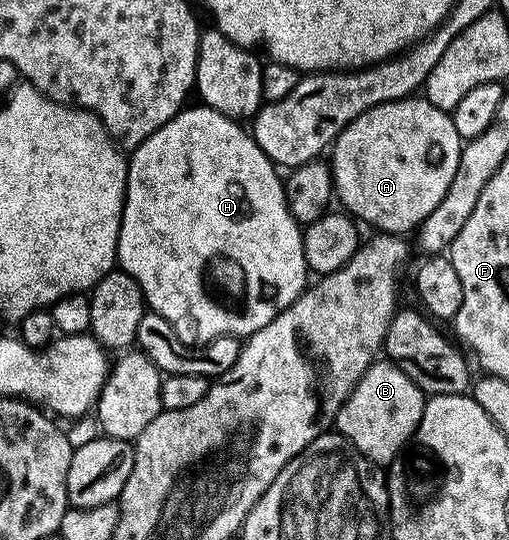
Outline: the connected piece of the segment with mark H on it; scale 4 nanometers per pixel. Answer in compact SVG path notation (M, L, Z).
M197 104L189 110L183 108L176 117L168 120L148 140L132 151L126 167L126 203L118 233L117 265L125 270L142 290L145 305L155 314L173 324L178 333L191 343L198 344L211 338L249 336L264 328L280 312L284 312L301 296L308 285L308 267L304 256L303 227L294 219L288 208L286 188L279 167L256 144L253 133L235 119L216 112L205 104Z

